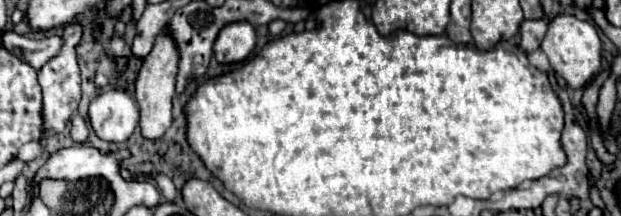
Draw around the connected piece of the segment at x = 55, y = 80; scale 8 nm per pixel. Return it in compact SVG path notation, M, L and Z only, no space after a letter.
M81 24L65 26L65 34L63 34L65 44L63 44L61 52L55 58L51 58L39 72L39 84L43 88L43 112L41 112L43 138L51 138L51 136L63 132L67 120L77 110L77 104L81 100L81 78L79 78L79 66L77 66L77 58L75 58L75 46L79 44L81 34L83 34Z

